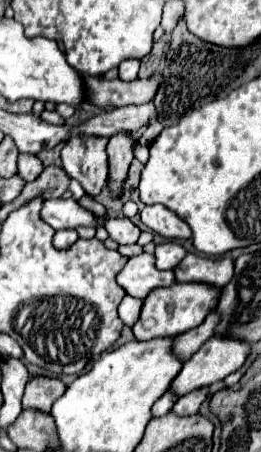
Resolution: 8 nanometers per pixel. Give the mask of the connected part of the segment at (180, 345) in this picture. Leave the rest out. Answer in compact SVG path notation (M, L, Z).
M212 308L210 314L206 316L206 320L204 320L198 328L192 328L190 332L174 338L174 352L176 352L182 360L190 360L190 356L192 356L206 340L210 340L210 338L214 336L214 328L218 326L218 322L220 322L218 308Z

